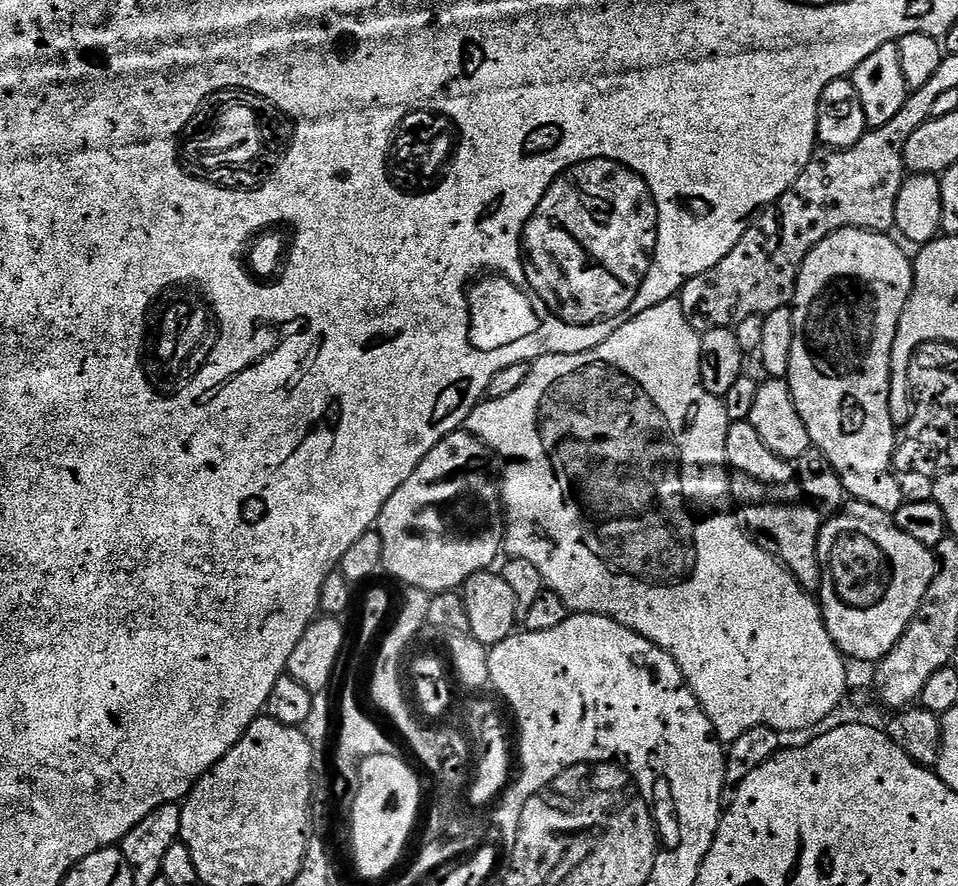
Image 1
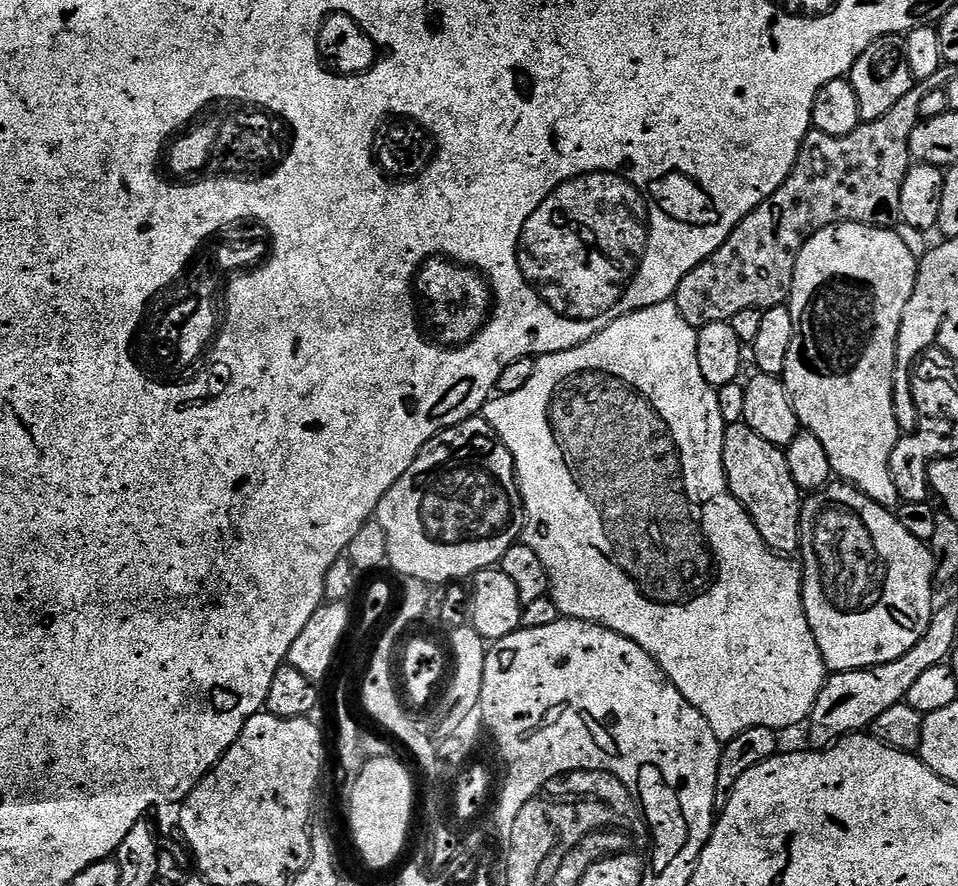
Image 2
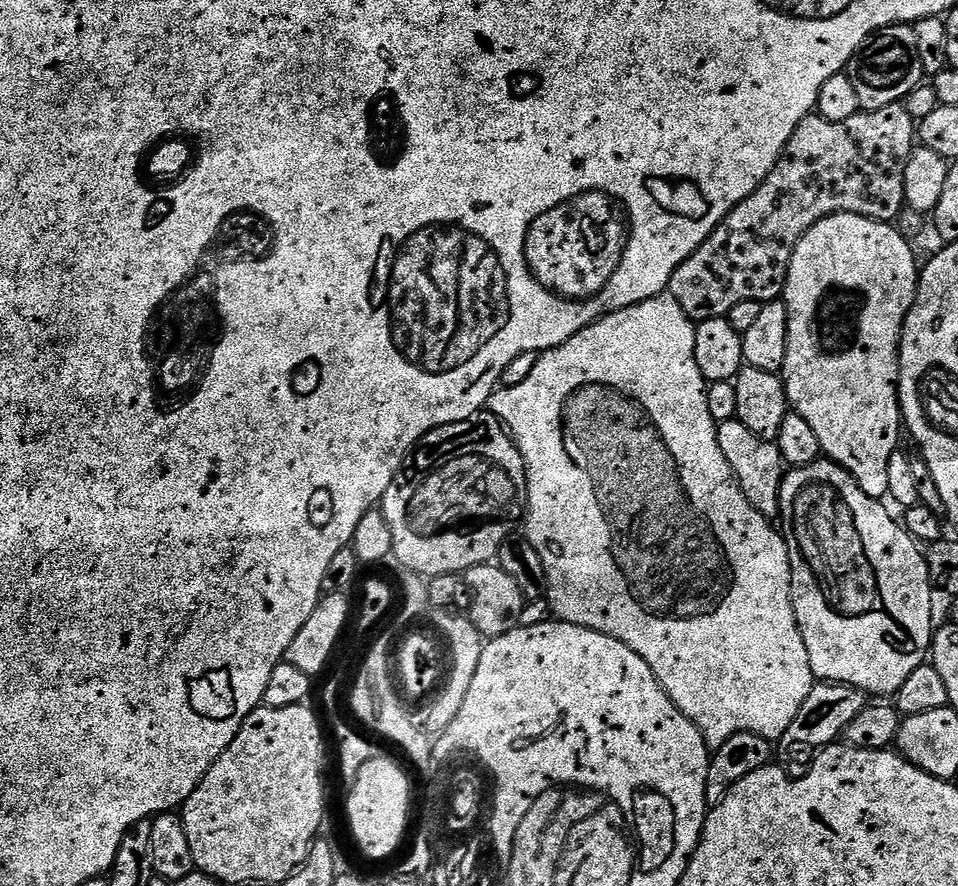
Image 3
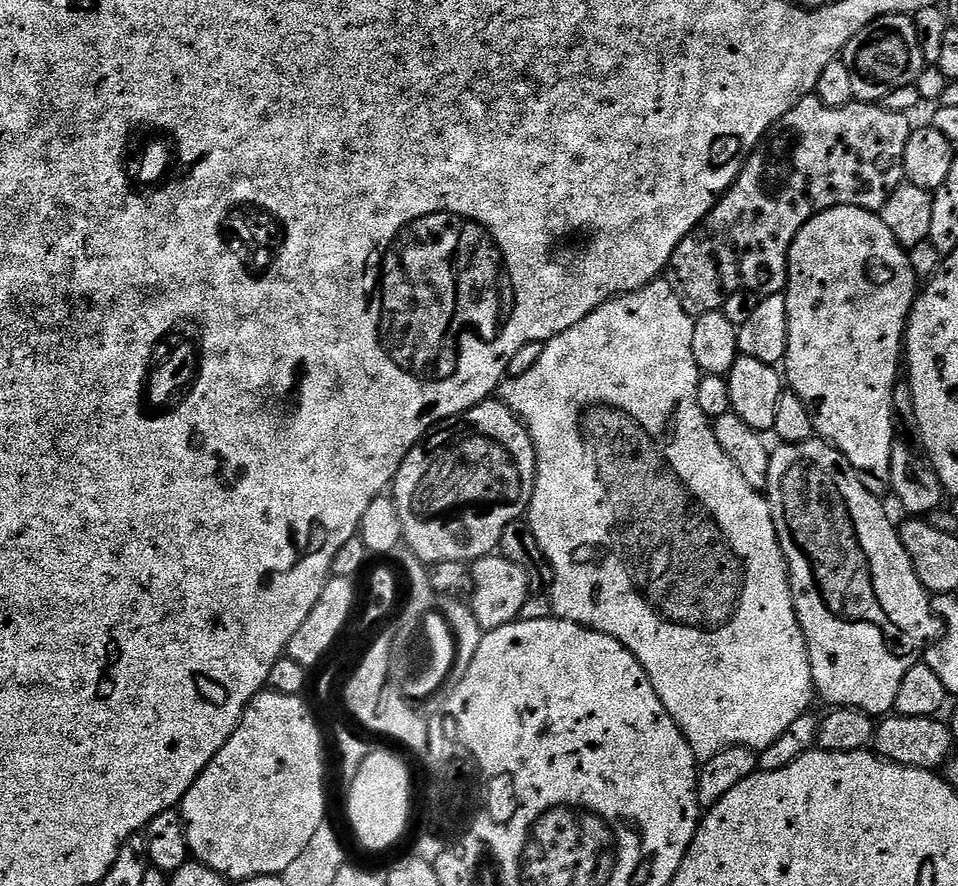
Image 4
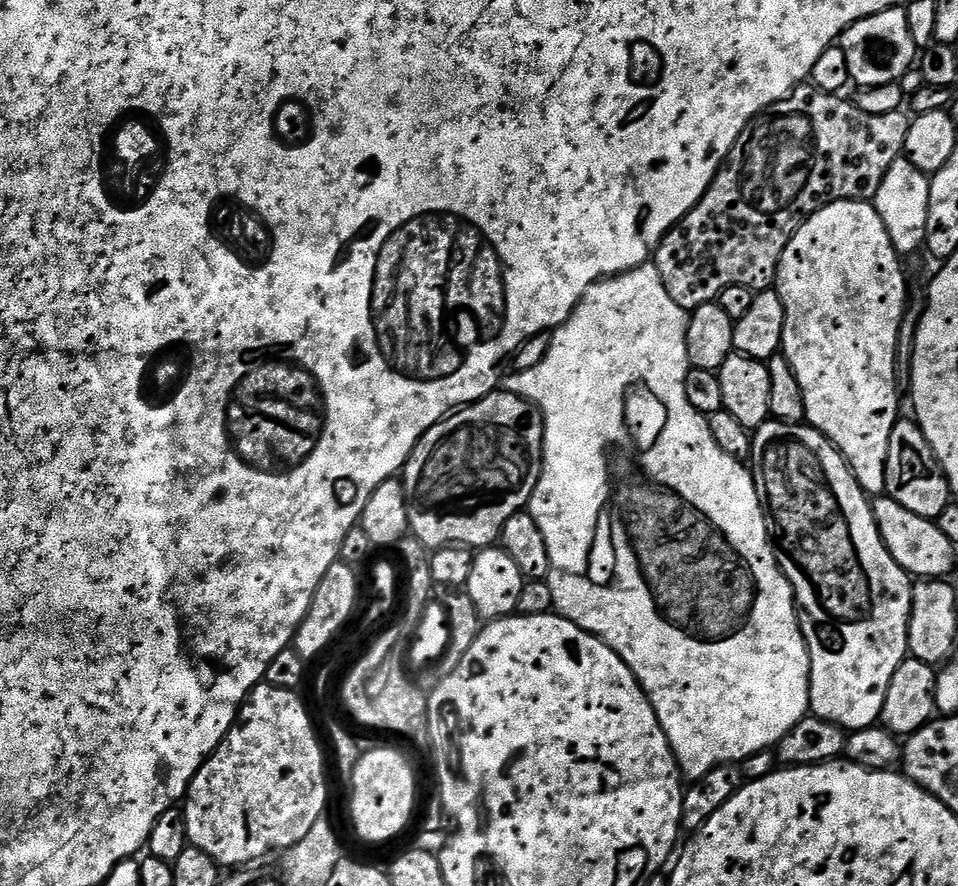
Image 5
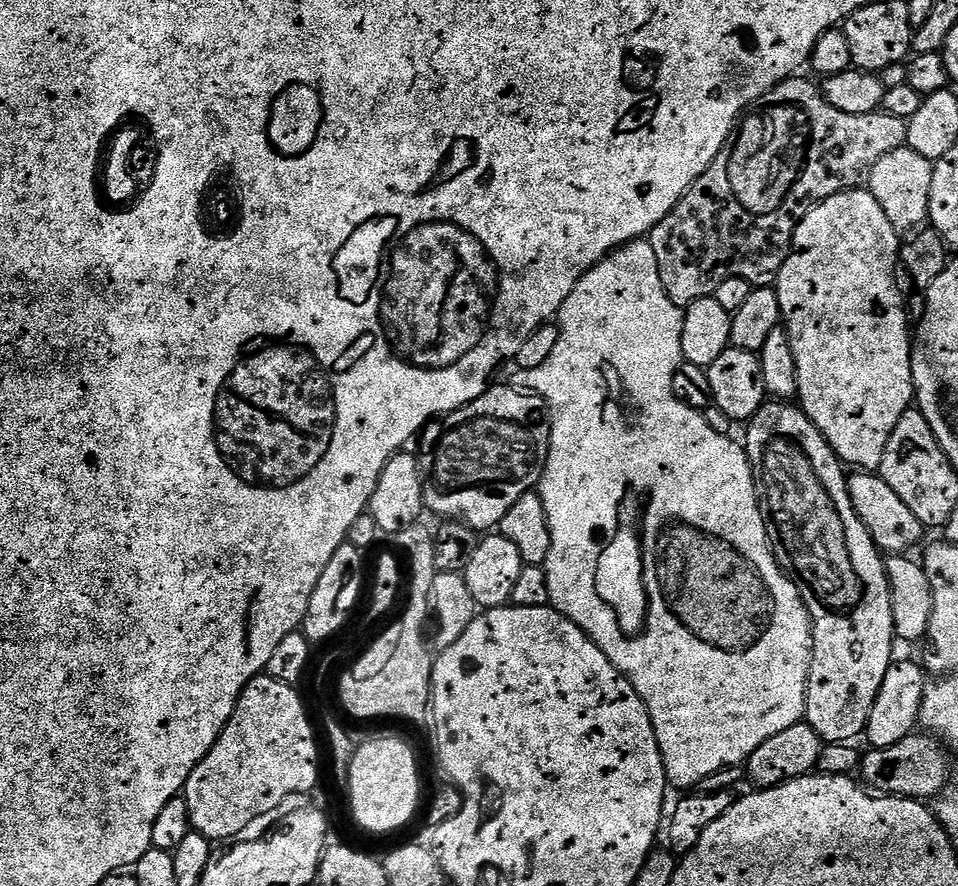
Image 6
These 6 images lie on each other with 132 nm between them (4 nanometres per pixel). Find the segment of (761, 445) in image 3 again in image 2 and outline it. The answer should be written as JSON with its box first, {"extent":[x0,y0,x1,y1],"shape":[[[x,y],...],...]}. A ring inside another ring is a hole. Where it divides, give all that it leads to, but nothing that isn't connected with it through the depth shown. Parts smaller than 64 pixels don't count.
{"extent":[722,422,802,554],"shape":[[[742,422],[730,424],[724,430],[722,462],[726,470],[729,490],[754,522],[758,534],[762,534],[762,542],[766,542],[766,546],[770,546],[774,552],[781,554],[799,553],[802,489],[794,482],[794,478],[790,478],[790,466],[784,457],[784,449],[766,442],[766,438],[754,434],[754,430],[750,430],[750,426],[746,426]]]}

